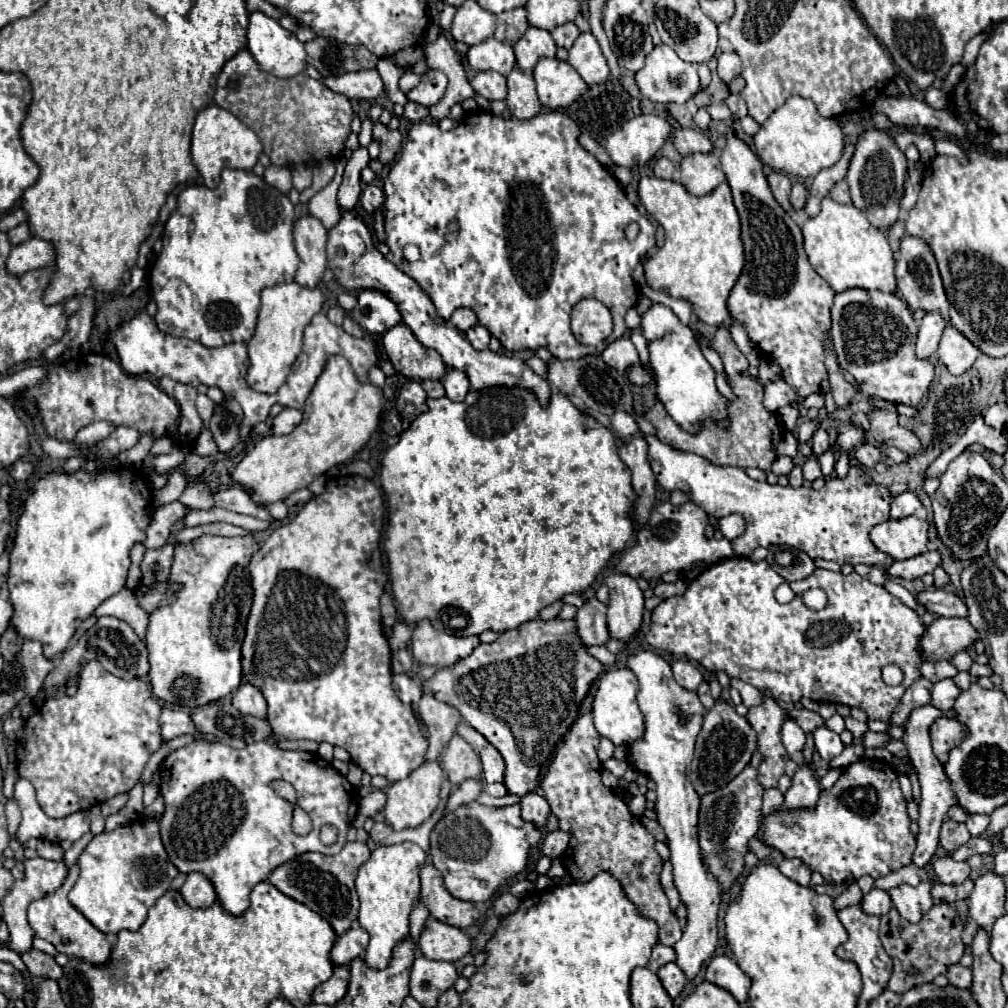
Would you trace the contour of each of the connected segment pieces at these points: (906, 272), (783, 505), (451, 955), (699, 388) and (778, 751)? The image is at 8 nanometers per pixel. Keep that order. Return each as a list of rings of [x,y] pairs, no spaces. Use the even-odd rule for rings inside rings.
[[[904,236],[900,240],[900,250],[896,254],[896,280],[898,280],[898,290],[902,294],[902,298],[908,302],[910,310],[938,310],[944,320],[948,322],[948,298],[942,286],[942,278],[936,266],[936,260],[932,256],[932,250],[928,248],[928,244],[924,244],[924,240],[920,240],[918,236]]]
[[[646,436],[648,440],[648,454],[650,454],[650,464],[652,470],[656,474],[656,480],[668,490],[682,490],[688,494],[688,498],[698,504],[706,514],[710,514],[712,518],[722,518],[726,514],[738,512],[744,516],[746,520],[746,532],[732,542],[734,546],[734,554],[736,556],[744,556],[748,558],[750,552],[756,546],[770,546],[770,544],[786,544],[792,548],[798,548],[802,552],[806,552],[810,558],[824,558],[824,560],[834,560],[840,566],[842,564],[866,564],[866,566],[874,566],[874,568],[882,568],[886,570],[894,558],[880,552],[872,542],[870,542],[870,530],[888,520],[888,510],[892,504],[892,494],[886,486],[870,482],[866,472],[862,470],[862,466],[854,464],[850,466],[846,478],[832,478],[824,484],[824,488],[814,490],[810,486],[800,486],[800,488],[792,488],[788,486],[780,486],[774,484],[770,486],[768,482],[758,482],[752,480],[750,476],[746,476],[744,470],[740,468],[732,468],[732,466],[714,466],[708,460],[696,456],[696,454],[688,454],[688,452],[678,452],[674,448],[670,448],[668,444],[662,444],[656,436]]]
[[[428,918],[420,934],[418,946],[426,958],[446,962],[456,962],[472,950],[470,938],[460,928],[448,926],[434,918]]]
[[[652,304],[642,314],[642,332],[648,340],[650,368],[658,398],[664,402],[674,422],[686,432],[696,432],[698,424],[704,420],[724,420],[728,400],[718,394],[714,384],[714,368],[702,356],[690,326],[684,326],[664,304]]]
[[[764,694],[762,704],[752,706],[746,714],[746,720],[756,730],[758,750],[764,754],[764,762],[758,768],[758,780],[764,788],[776,786],[788,760],[788,754],[780,742],[780,728],[786,720],[786,712],[772,696]]]

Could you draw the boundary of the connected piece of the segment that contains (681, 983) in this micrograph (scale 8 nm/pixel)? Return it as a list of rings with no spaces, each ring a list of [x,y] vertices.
[[[668,962],[658,970],[658,978],[662,980],[662,986],[666,988],[670,998],[676,998],[684,986],[686,986],[686,976],[684,970],[676,962]]]

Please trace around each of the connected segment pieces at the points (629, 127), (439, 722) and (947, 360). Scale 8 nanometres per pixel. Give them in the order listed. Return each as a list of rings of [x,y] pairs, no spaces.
[[[642,114],[642,116],[628,120],[622,128],[618,128],[614,134],[610,134],[606,138],[604,148],[610,154],[614,164],[632,169],[632,166],[640,166],[640,164],[646,164],[648,160],[652,160],[656,156],[656,152],[664,146],[664,142],[670,138],[670,134],[672,134],[672,124],[666,118]]]
[[[424,694],[418,702],[418,712],[422,722],[428,728],[428,752],[426,760],[438,760],[444,748],[448,746],[448,740],[454,736],[456,726],[460,724],[462,716],[456,708],[450,704],[444,704],[436,700],[432,694]]]
[[[952,324],[946,326],[938,346],[938,360],[946,364],[954,376],[964,374],[980,354],[980,348],[976,348],[962,332],[956,332]]]

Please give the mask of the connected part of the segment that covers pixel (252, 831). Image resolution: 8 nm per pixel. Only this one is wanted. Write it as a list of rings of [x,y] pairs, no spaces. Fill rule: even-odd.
[[[264,740],[242,750],[220,742],[192,742],[172,752],[158,772],[162,780],[160,794],[166,802],[160,832],[170,860],[184,874],[206,874],[224,910],[236,916],[250,906],[250,890],[266,880],[276,866],[304,852],[338,854],[352,824],[348,810],[356,810],[352,798],[358,790],[330,762],[312,752],[280,750]],[[274,780],[286,780],[294,786],[296,806],[312,818],[312,832],[306,836],[292,832],[294,804],[272,790]],[[324,824],[338,828],[338,840],[332,846],[322,844],[318,838]]]

